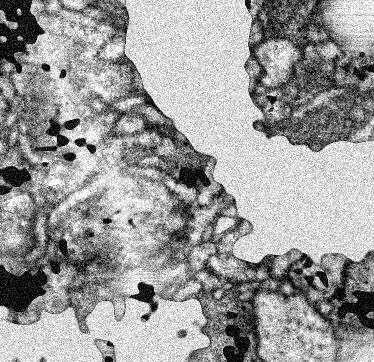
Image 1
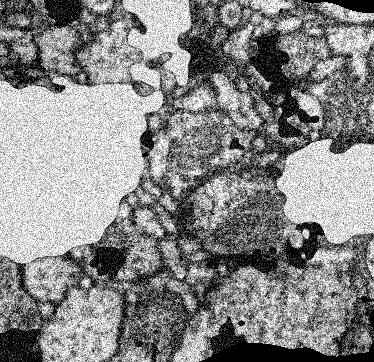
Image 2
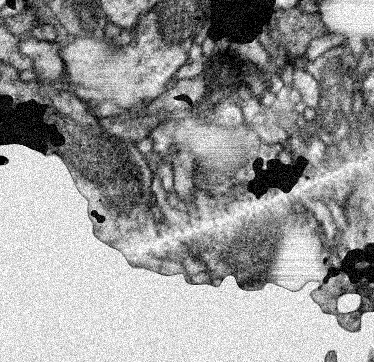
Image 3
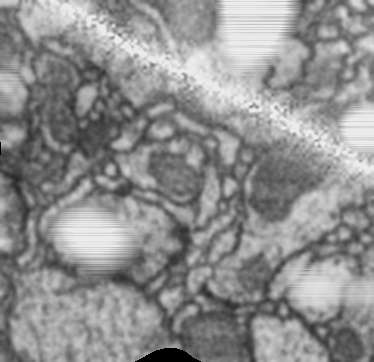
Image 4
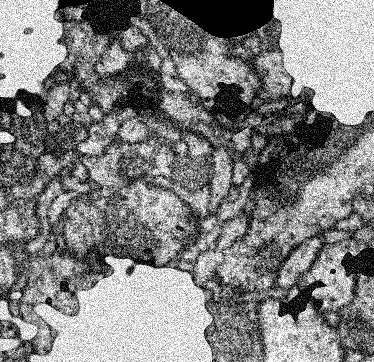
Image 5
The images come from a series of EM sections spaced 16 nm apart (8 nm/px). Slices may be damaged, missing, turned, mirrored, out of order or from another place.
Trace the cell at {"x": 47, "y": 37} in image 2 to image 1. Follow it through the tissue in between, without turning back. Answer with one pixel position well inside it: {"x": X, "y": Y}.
{"x": 277, "y": 56}

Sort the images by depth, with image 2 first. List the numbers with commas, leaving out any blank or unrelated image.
2, 3, 5, 4, 1

